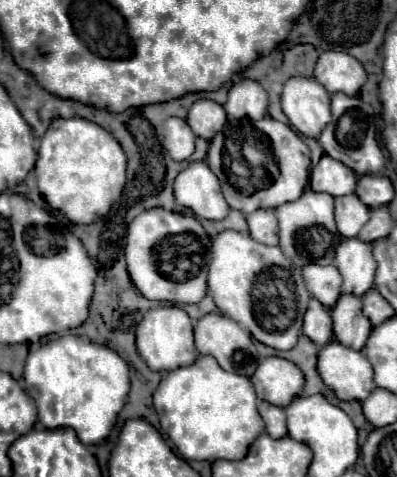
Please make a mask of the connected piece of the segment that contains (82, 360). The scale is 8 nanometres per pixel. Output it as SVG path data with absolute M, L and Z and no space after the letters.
M64 335L28 355L24 387L36 401L38 421L44 423L46 429L72 427L84 445L94 445L110 435L130 391L130 377L128 365L112 349L76 335Z

